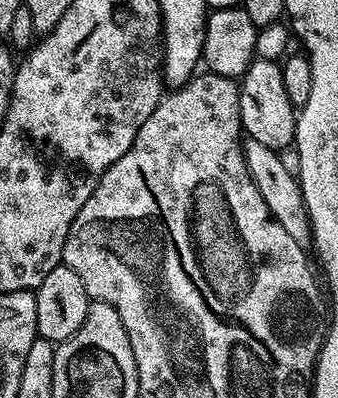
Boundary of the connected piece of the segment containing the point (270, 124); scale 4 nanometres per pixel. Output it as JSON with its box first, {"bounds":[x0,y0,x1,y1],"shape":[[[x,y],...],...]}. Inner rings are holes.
{"bounds":[239,59,297,150],"shape":[[[253,59],[239,80],[239,112],[241,127],[248,139],[278,150],[286,149],[296,141],[297,112],[291,98],[287,98],[287,90],[283,90],[283,74],[278,61]]]}

